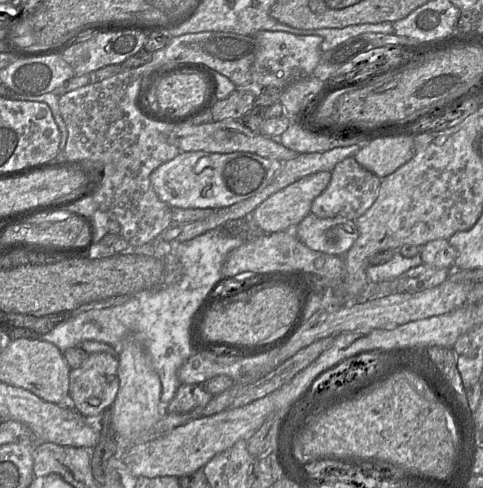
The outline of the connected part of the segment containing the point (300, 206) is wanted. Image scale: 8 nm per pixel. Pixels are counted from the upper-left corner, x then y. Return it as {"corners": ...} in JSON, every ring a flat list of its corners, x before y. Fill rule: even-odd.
{"corners":[[321,171,305,176,282,190,277,191,263,201,250,215,252,223,266,233,292,231,308,214,311,205,328,186,331,179,330,171]]}

